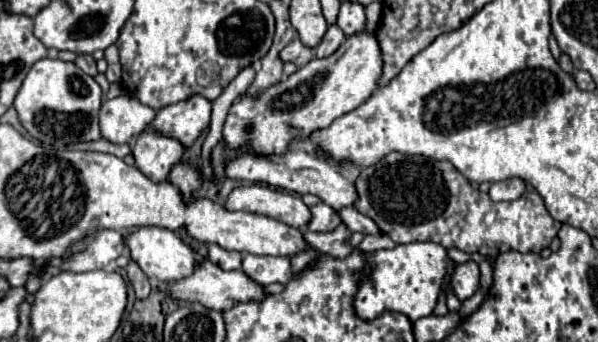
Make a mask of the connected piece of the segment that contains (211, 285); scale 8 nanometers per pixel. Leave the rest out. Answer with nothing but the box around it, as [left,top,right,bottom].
[166,260,266,310]

